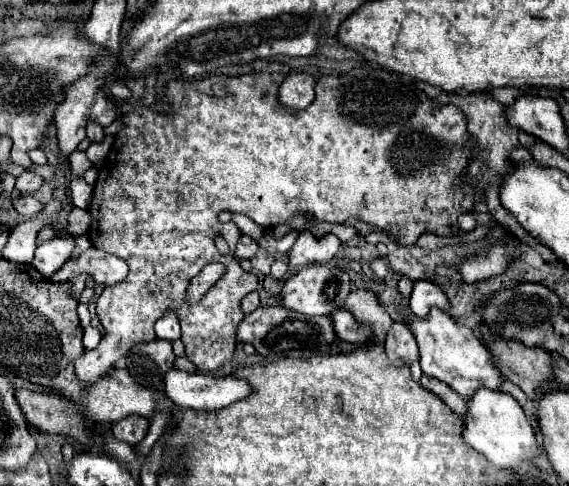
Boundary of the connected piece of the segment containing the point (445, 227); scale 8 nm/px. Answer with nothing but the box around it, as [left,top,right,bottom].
[74,62,478,384]

